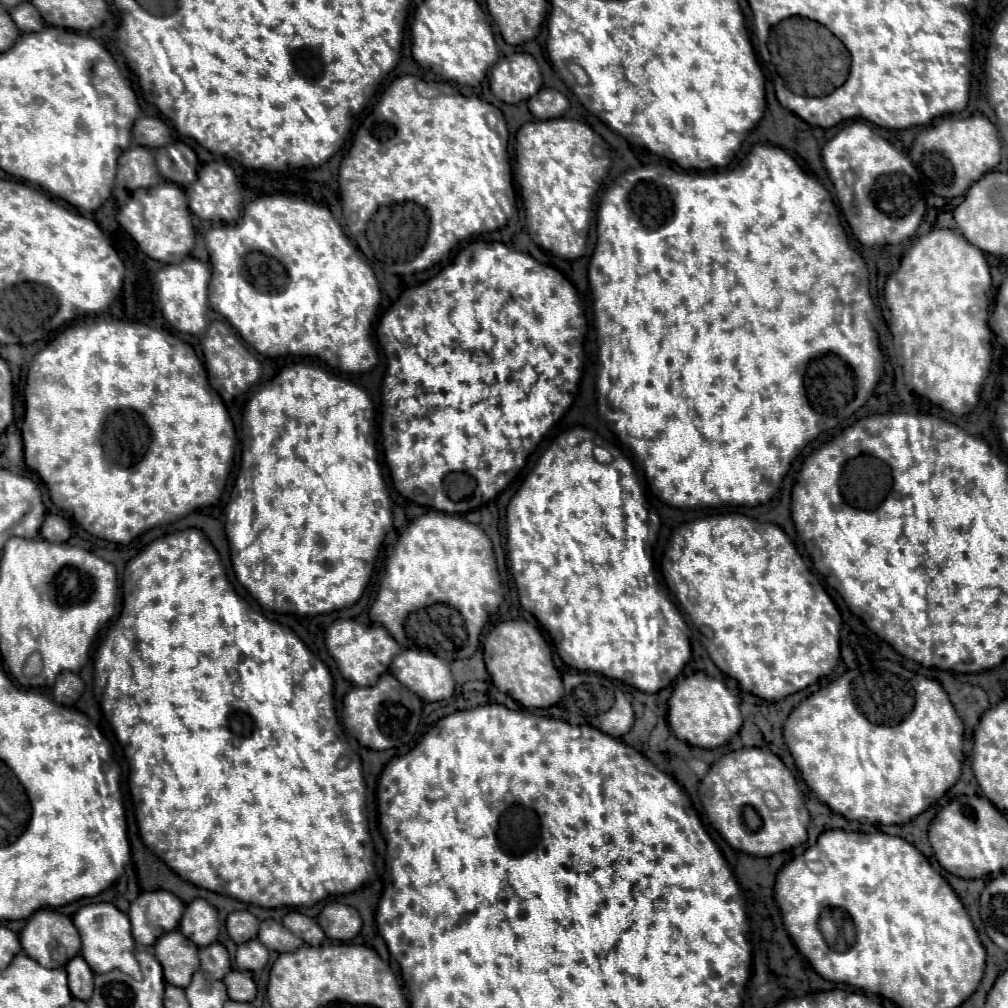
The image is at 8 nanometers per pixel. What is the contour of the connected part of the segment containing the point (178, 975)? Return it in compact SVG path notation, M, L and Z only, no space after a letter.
M179 931L161 935L161 939L155 943L155 957L163 967L165 981L175 987L187 987L193 973L199 969L197 951L199 949Z

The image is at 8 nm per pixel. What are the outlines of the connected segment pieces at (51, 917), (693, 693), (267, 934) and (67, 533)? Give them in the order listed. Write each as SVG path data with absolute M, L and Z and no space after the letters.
M41 909L33 913L27 921L27 925L21 931L21 947L25 955L41 963L43 967L55 969L55 967L65 967L73 955L81 951L81 939L77 935L77 929L73 927L73 921L67 915L61 915L53 909Z
M699 671L675 685L669 699L669 727L681 741L687 741L693 747L715 749L725 745L739 731L741 723L739 697L727 688L724 681Z
M265 919L261 923L261 929L259 929L259 935L257 939L271 951L279 951L279 953L285 953L285 951L295 951L303 945L303 939L299 939L297 935L293 935L289 929L285 929L281 923L273 921L273 919Z
M47 515L41 525L41 537L53 543L63 543L71 537L71 525L61 515Z

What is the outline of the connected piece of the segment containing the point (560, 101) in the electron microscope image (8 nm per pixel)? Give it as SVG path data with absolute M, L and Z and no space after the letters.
M543 87L537 95L533 95L533 99L529 99L529 111L537 119L561 117L567 111L567 107L569 107L567 97L561 91L549 87Z

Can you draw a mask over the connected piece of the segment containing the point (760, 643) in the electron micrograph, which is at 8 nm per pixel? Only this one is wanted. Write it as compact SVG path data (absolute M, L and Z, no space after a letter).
M735 513L735 515L711 515L705 517L705 519L697 519L697 521L691 521L691 523L685 523L681 525L673 534L671 539L671 545L663 557L663 565L661 565L661 571L663 571L663 577L665 577L665 583L669 587L669 591L677 597L677 601L681 603L683 611L689 615L689 619L695 623L695 627L707 627L709 631L701 631L705 637L703 637L703 645L705 651L709 653L709 657L713 659L713 663L729 677L733 677L743 691L747 693L753 693L761 699L767 699L767 701L775 701L775 699L783 699L787 695L793 695L797 693L799 689L805 689L807 685L815 683L815 681L828 676L837 661L840 659L840 628L841 628L841 615L837 611L837 607L831 603L831 599L825 597L825 603L823 599L819 599L815 595L815 589L813 589L813 575L811 571L807 569L807 565L803 563L803 559L799 557L793 541L787 537L787 533L779 527L779 525L773 525L773 523L759 523L755 519L749 519L741 513Z

